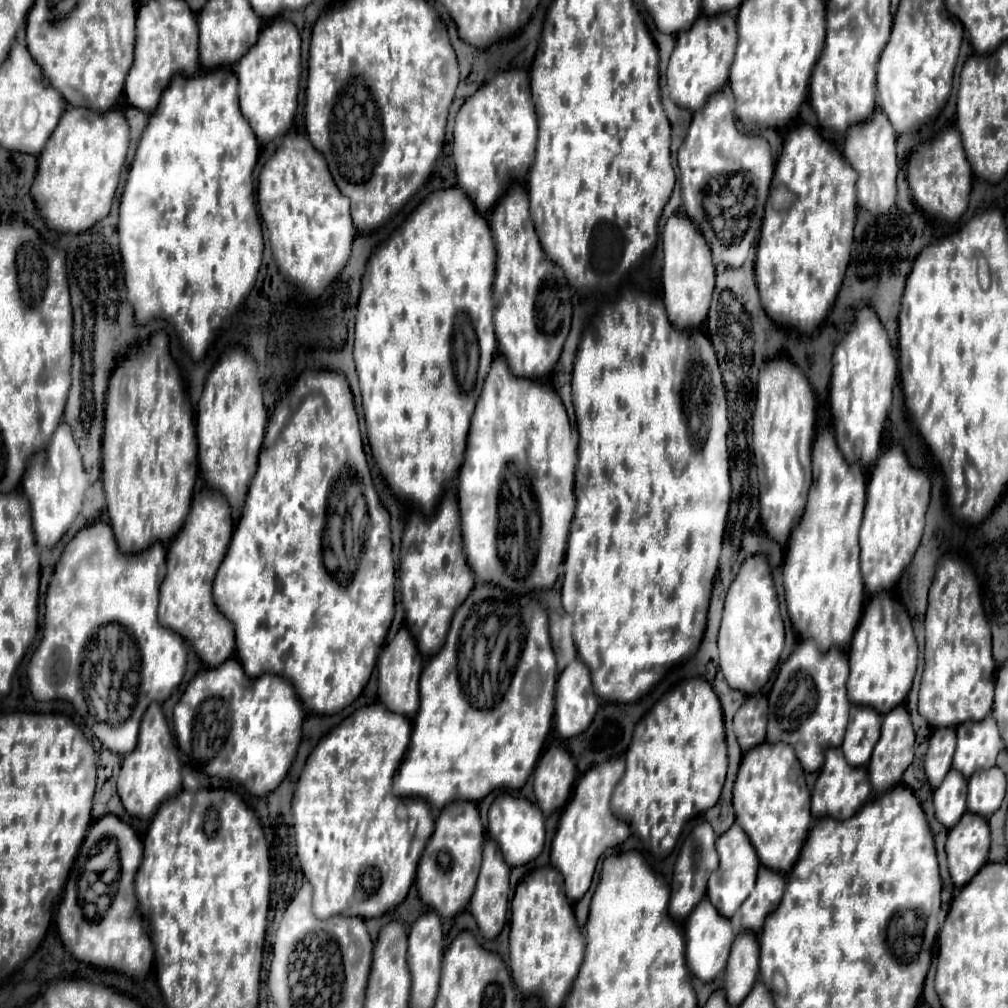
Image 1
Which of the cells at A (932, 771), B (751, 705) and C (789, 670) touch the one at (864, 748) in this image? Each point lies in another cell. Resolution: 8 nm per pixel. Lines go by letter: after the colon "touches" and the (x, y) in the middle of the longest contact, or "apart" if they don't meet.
A: apart
B: apart
C: touches (846, 725)

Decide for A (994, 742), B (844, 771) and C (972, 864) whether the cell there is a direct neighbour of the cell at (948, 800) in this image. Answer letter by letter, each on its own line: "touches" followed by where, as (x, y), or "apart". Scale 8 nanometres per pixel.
A: touches (960, 772)
B: apart
C: touches (958, 821)

